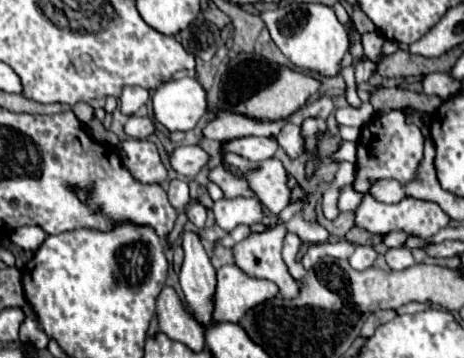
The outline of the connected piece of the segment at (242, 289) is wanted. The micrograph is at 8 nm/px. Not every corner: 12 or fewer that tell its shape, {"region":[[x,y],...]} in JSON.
{"region":[[237,265],[217,271],[215,319],[239,323],[277,285]]}

